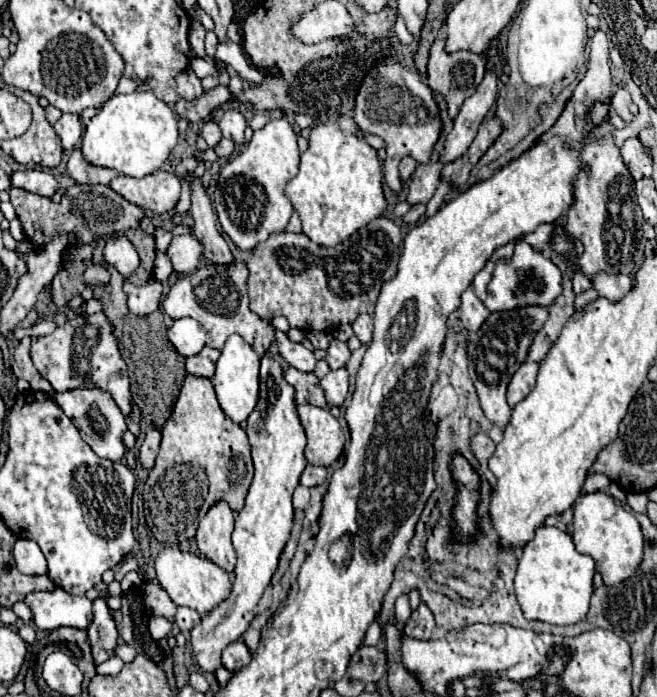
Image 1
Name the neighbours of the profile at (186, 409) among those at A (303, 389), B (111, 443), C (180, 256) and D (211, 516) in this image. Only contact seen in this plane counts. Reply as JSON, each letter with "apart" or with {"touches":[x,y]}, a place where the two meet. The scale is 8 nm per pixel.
{"A":"apart","B":"apart","C":"apart","D":{"touches":[211,507]}}

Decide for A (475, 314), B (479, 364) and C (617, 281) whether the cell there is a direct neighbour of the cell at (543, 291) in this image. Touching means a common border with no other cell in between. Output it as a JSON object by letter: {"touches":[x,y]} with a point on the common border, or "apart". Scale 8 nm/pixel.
{"A":{"touches":[486,307]},"B":{"touches":[521,307]},"C":"apart"}

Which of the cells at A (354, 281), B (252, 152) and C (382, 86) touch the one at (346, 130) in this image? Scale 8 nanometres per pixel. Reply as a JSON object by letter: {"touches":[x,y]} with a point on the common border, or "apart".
{"A":{"touches":[340,241]},"B":{"touches":[289,181]},"C":{"touches":[358,125]}}

